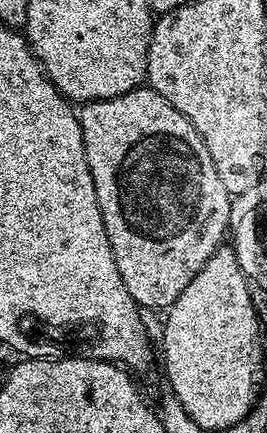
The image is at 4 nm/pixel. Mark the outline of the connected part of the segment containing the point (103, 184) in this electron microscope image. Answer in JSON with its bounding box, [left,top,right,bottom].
[79,85,231,309]

